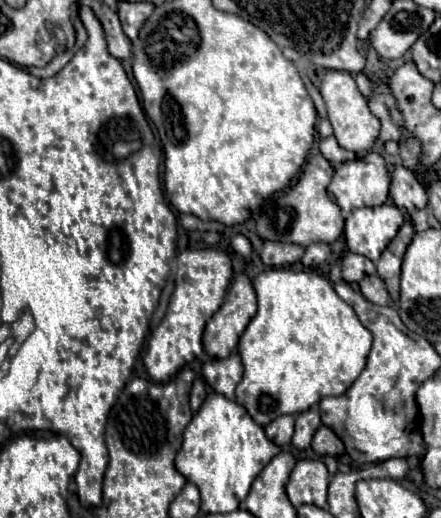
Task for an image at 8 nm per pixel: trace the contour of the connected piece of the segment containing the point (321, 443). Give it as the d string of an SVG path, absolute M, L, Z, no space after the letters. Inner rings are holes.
M321 426L315 436L313 436L313 444L311 448L317 452L317 454L323 454L323 456L341 456L345 452L343 448L343 442L335 436L335 432L327 426Z

